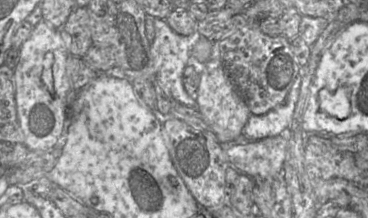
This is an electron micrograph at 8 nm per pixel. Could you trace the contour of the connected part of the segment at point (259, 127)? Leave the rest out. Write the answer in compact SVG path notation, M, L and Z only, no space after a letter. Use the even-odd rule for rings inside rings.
M303 68L300 69L285 100L263 115L250 114L243 134L248 139L263 139L287 133L293 119L298 102L303 78Z

